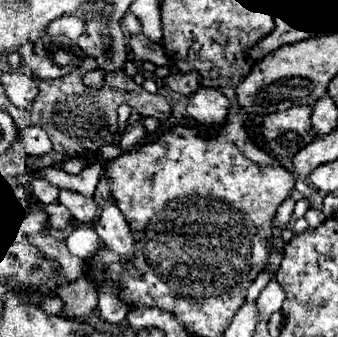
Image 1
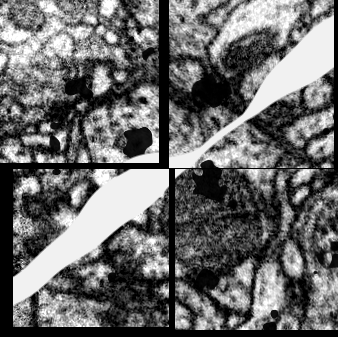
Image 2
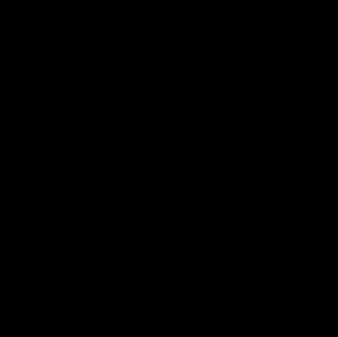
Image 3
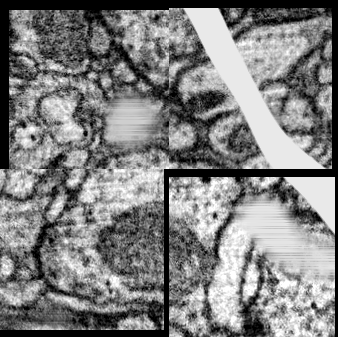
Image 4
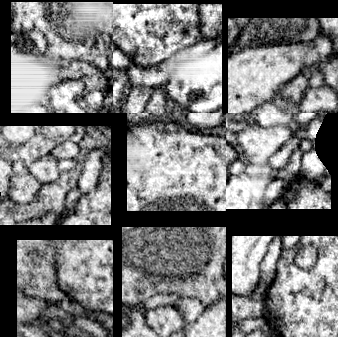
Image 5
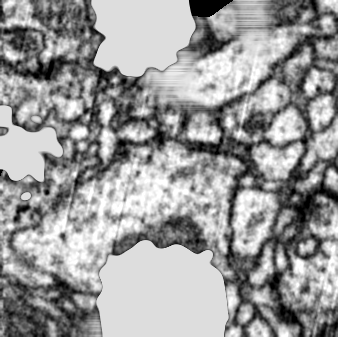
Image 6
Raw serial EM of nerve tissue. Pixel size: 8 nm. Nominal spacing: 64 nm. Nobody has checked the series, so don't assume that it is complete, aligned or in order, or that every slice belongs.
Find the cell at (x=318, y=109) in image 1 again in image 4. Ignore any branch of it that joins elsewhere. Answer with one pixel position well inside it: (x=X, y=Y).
(x=298, y=116)

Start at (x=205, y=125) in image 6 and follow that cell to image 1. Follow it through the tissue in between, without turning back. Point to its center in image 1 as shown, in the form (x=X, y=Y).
(x=208, y=106)

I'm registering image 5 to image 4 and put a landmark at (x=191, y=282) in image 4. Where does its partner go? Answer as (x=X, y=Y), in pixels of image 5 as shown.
(x=208, y=264)

